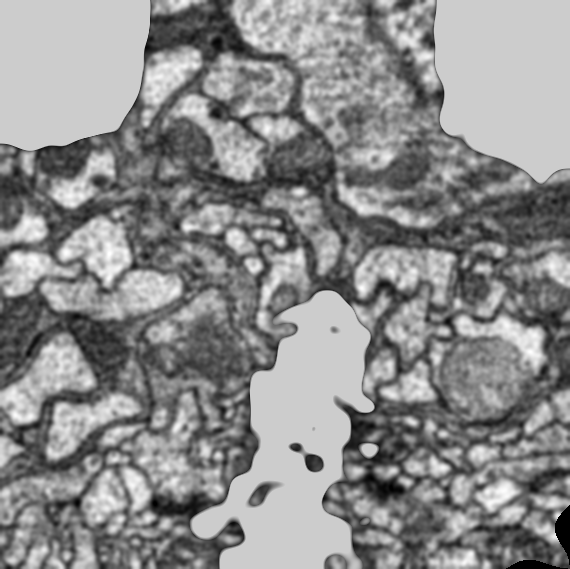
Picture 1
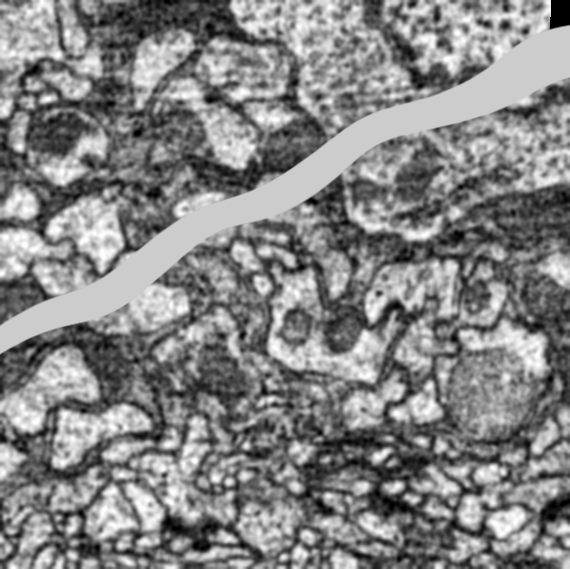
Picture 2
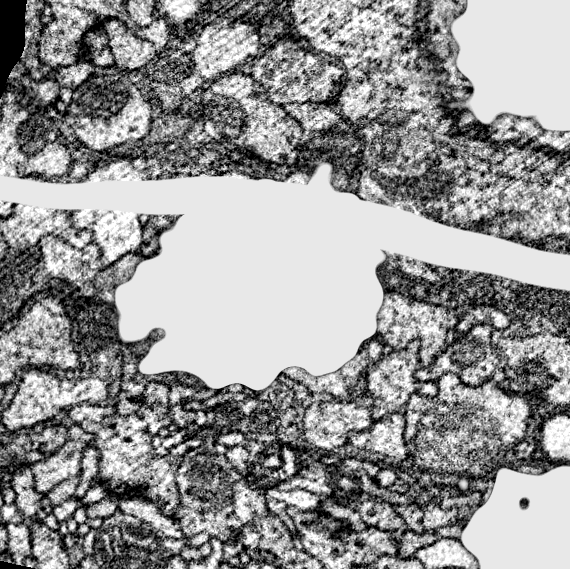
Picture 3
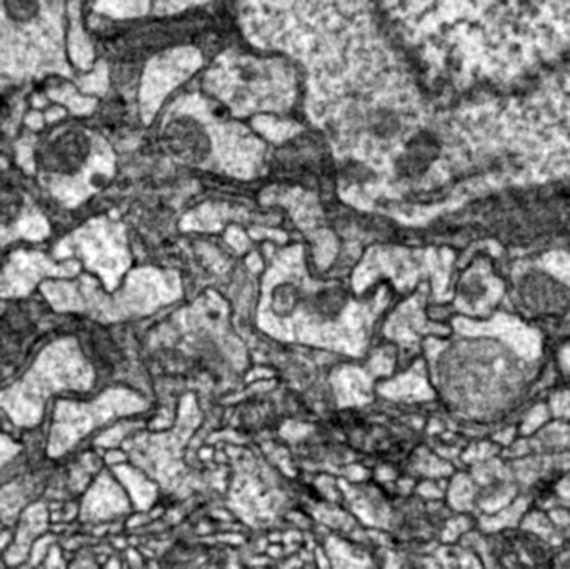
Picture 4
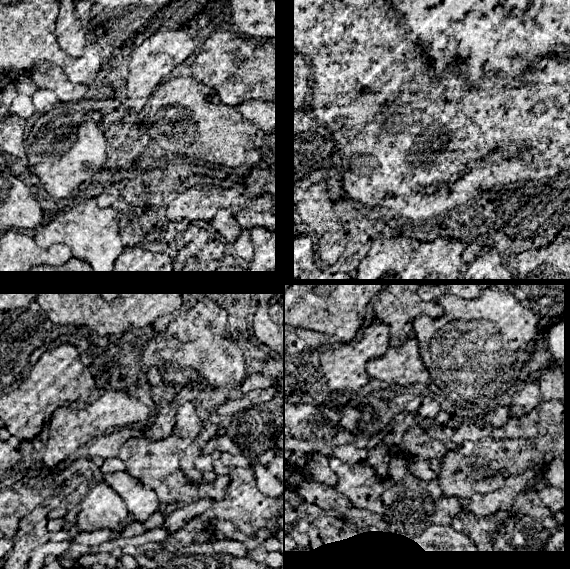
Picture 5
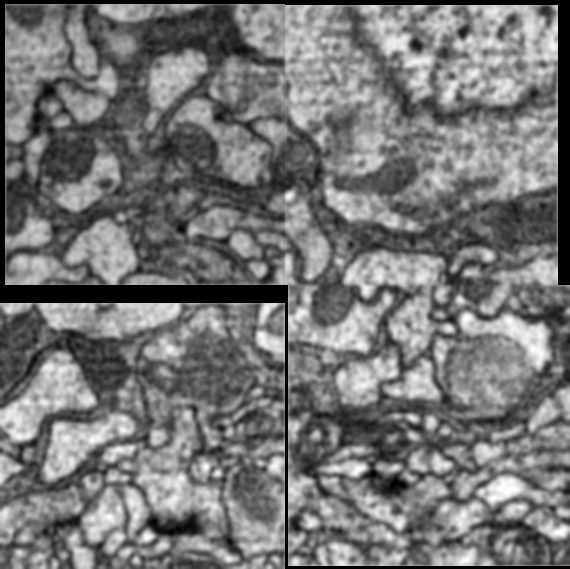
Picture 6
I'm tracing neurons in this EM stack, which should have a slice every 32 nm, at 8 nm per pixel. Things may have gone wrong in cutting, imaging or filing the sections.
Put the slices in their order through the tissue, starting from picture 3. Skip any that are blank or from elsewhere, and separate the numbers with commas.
3, 6, 1, 2, 4, 5

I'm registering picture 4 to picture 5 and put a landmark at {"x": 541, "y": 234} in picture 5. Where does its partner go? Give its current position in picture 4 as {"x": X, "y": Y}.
{"x": 533, "y": 240}

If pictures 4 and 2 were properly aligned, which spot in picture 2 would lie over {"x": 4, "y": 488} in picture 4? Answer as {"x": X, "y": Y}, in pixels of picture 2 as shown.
{"x": 8, "y": 498}

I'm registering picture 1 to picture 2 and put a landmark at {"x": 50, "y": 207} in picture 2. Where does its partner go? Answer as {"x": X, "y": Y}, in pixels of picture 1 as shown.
{"x": 60, "y": 230}

